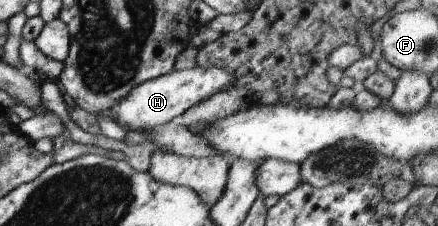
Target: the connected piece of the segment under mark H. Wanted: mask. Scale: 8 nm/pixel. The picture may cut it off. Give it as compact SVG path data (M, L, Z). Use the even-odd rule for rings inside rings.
M195 66L180 71L171 70L165 75L149 79L133 87L123 99L119 99L113 107L109 107L108 115L126 132L148 130L173 121L174 117L181 115L192 105L201 103L214 93L224 91L225 87L233 81L235 77L221 67L203 69L203 67Z

